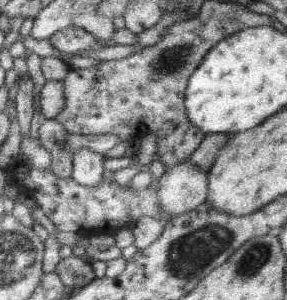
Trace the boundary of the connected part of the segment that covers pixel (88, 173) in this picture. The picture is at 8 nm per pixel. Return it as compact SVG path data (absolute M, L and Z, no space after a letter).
M82 148L74 152L72 158L72 179L85 186L95 188L104 179L104 155Z

